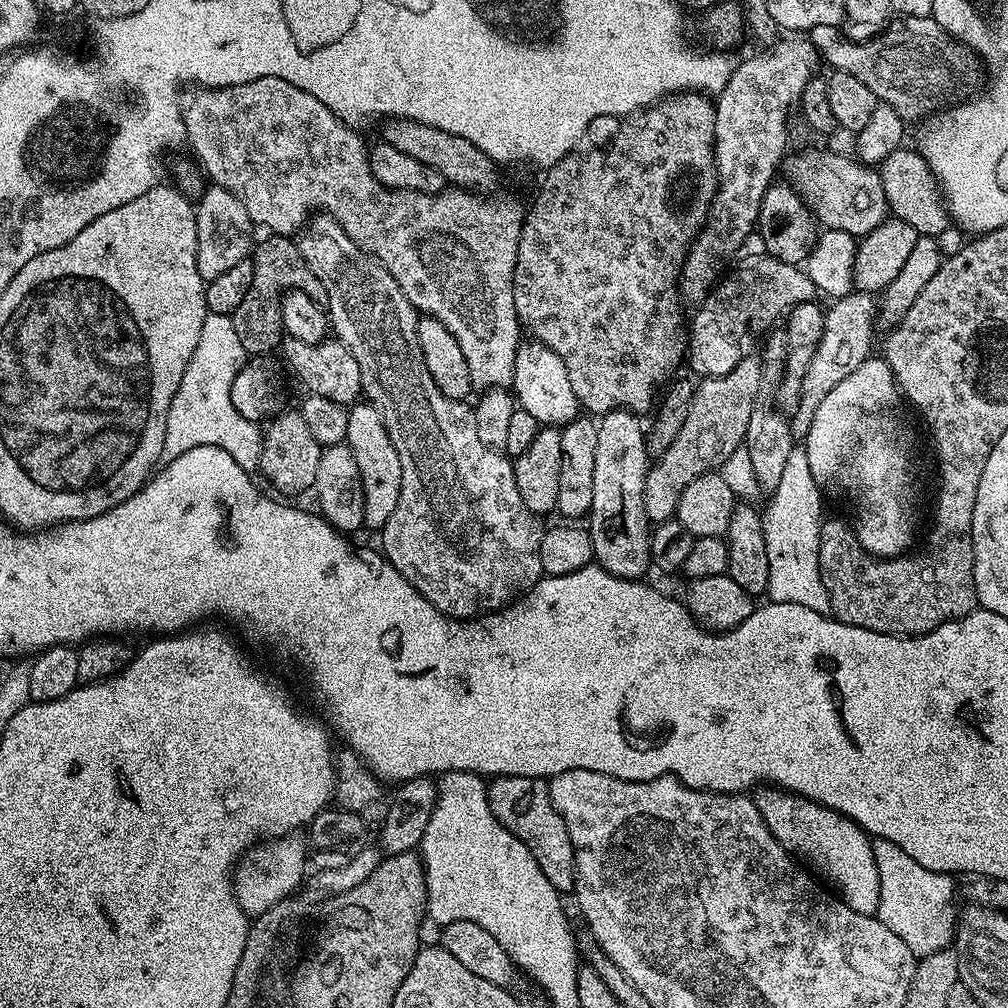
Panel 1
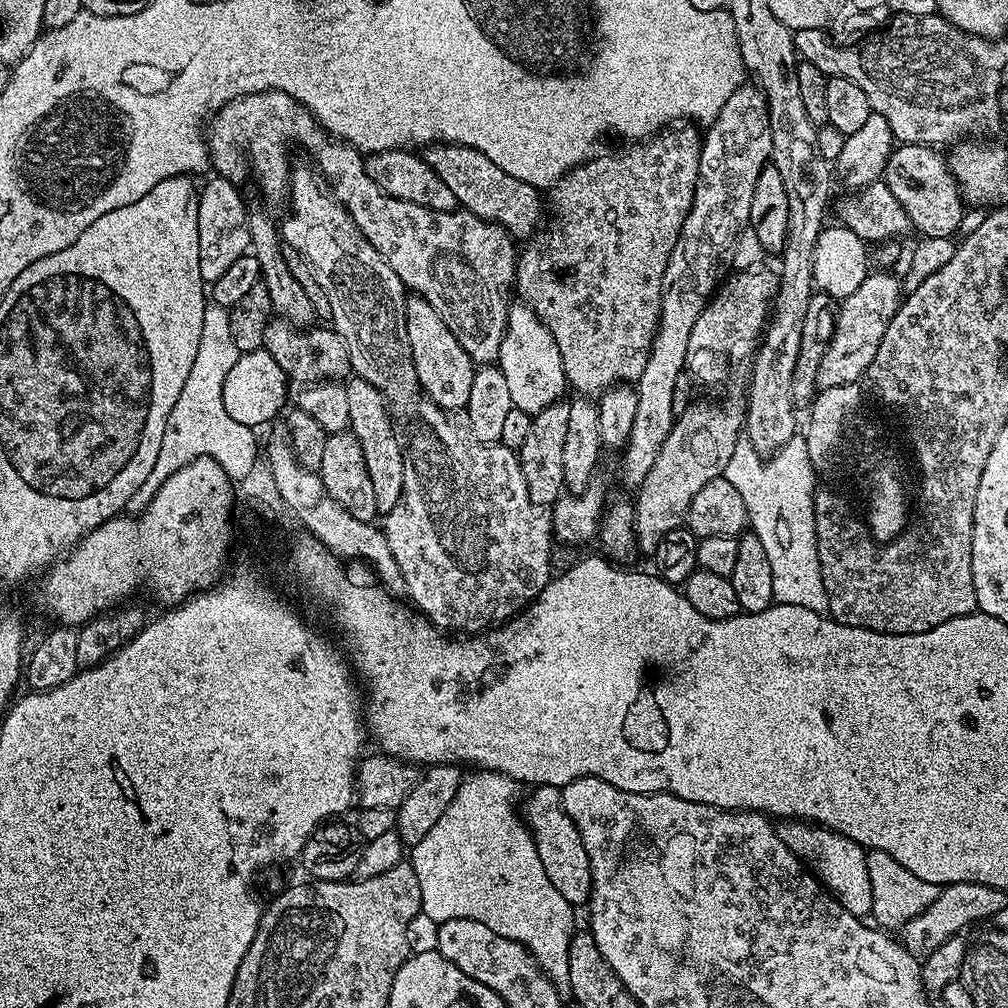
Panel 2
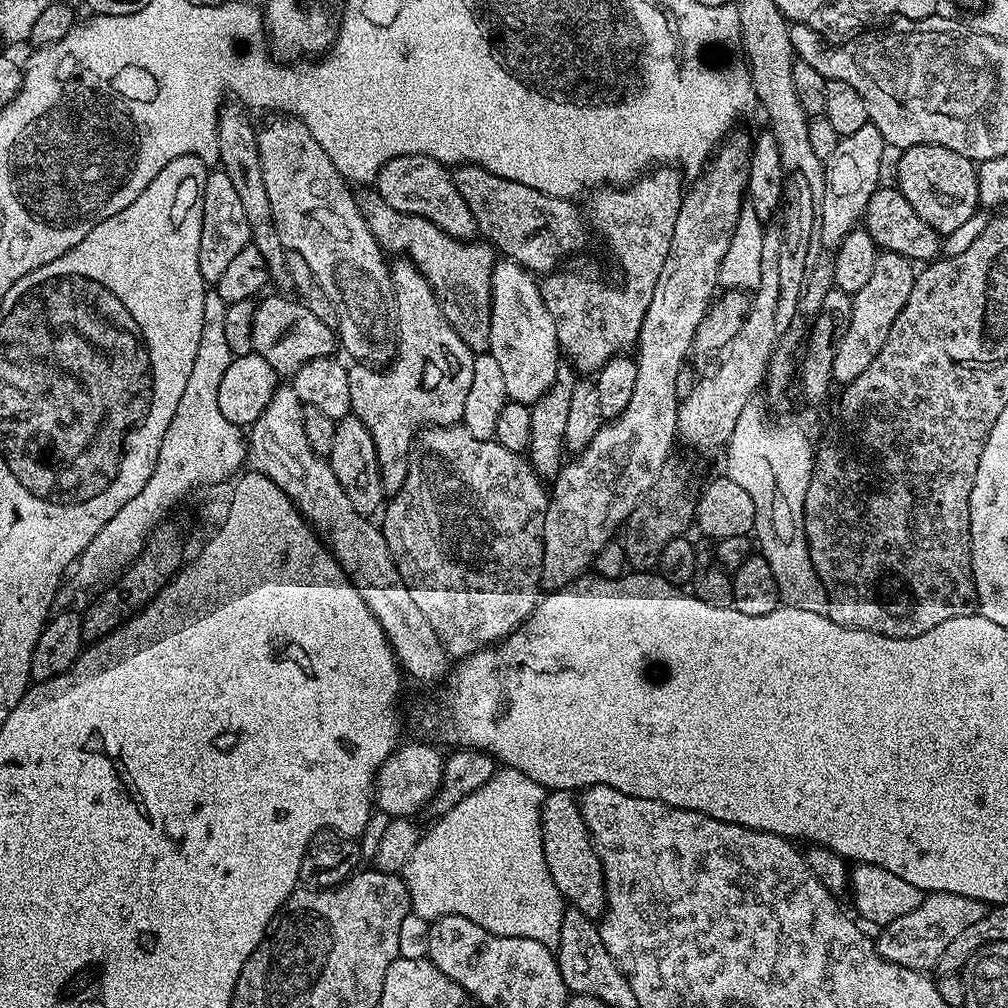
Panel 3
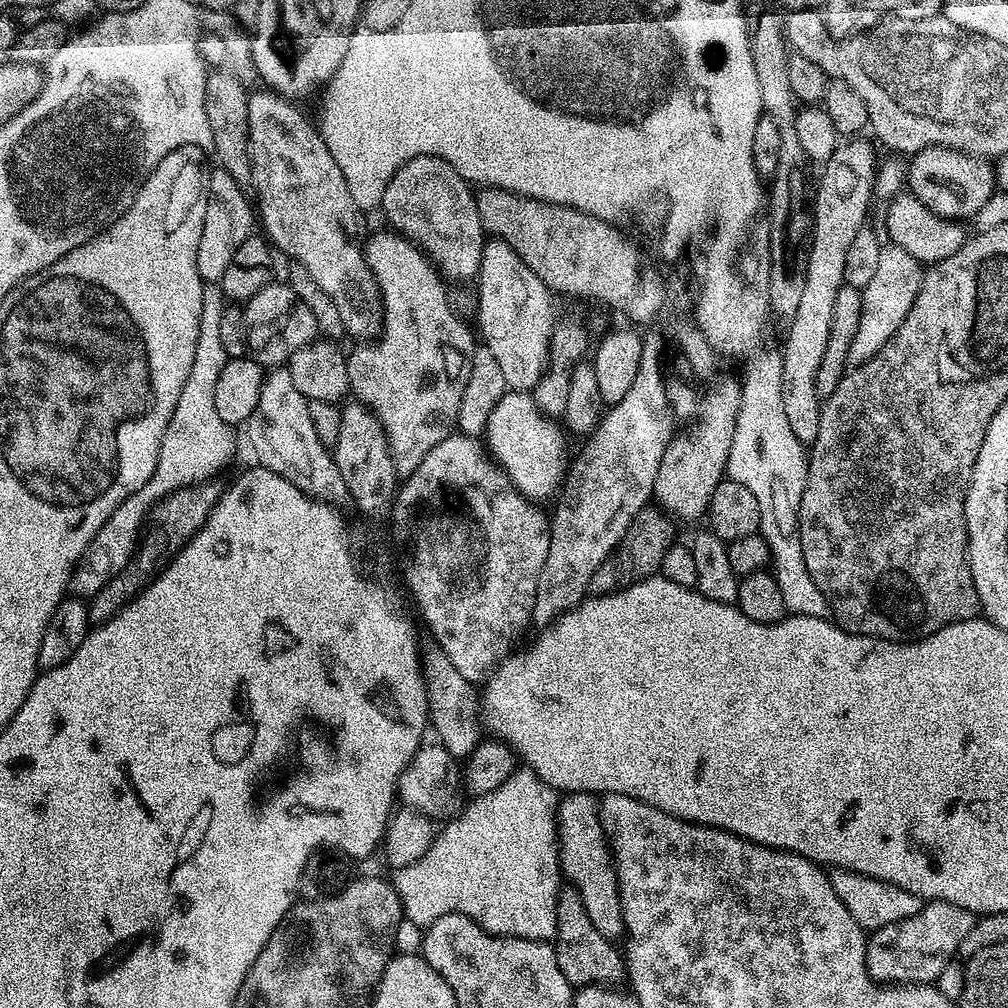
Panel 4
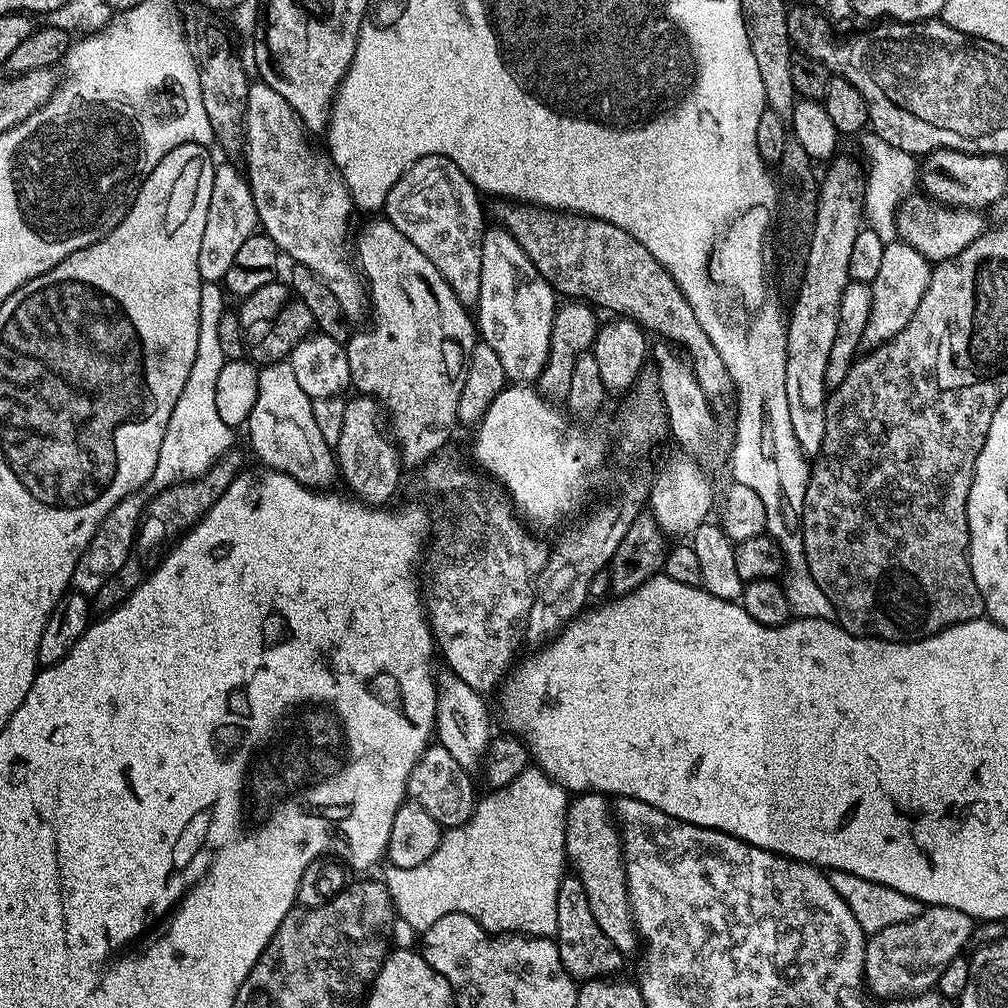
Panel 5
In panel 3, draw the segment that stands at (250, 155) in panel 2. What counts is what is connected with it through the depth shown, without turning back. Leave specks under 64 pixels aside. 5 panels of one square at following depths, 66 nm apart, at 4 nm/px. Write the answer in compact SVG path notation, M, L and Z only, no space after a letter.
M364 190L364 193L359 193L358 203L360 206L360 213L366 218L366 222L370 226L370 234L374 234L374 238L379 242L381 249L385 253L391 254L391 252L400 252L396 254L403 254L410 261L413 268L417 268L424 277L430 282L430 286L434 290L434 294L438 298L438 306L442 310L442 314L446 314L446 322L450 322L450 326L454 326L454 330L458 334L458 338L462 338L462 342L466 342L466 346L473 354L479 354L488 351L488 343L490 342L490 314L492 313L492 267L498 262L497 253L494 251L491 244L487 242L479 242L480 244L472 244L476 242L469 242L468 240L457 240L455 236L446 234L438 226L434 226L434 222L430 222L426 218L421 216L415 216L414 214L406 214L405 212L399 212L394 210L394 206L386 206L386 202L381 198L375 190Z

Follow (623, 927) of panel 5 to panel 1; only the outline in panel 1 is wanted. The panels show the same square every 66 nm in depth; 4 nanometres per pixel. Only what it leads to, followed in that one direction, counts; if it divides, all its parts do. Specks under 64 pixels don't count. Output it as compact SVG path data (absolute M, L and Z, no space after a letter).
M497 776L488 784L488 805L510 830L534 854L534 862L542 866L542 874L546 874L546 882L554 886L561 894L571 893L576 886L576 859L574 846L570 842L570 830L566 830L566 822L562 822L562 814L554 810L554 802L550 798L548 780L531 780L521 776Z

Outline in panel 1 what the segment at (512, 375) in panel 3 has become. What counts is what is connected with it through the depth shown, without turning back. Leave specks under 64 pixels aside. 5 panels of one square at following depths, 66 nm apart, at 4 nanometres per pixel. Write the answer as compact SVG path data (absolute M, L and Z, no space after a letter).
M521 343L514 358L514 378L510 385L519 411L531 414L540 426L563 426L577 419L582 409L580 399L570 386L566 362L544 344Z

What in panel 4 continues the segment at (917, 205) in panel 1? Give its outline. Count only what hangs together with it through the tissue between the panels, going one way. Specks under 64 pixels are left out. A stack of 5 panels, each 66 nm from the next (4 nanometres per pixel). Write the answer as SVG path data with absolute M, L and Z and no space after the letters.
M934 146L933 148L927 148L926 150L915 153L909 160L912 161L906 164L907 191L916 196L918 202L922 202L922 206L934 210L934 214L944 216L947 220L964 222L969 218L973 218L978 214L978 210L981 210L982 206L989 201L991 196L998 192L996 170L987 159L971 156L953 148Z

